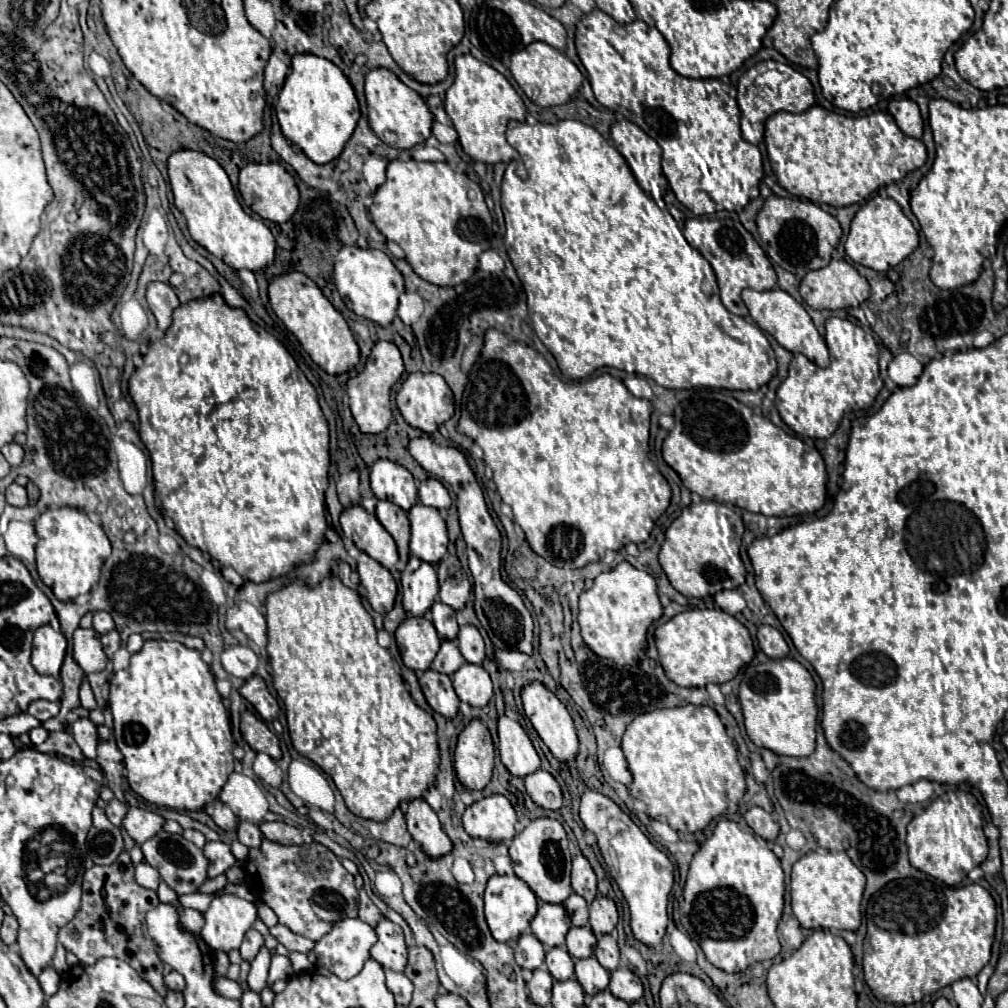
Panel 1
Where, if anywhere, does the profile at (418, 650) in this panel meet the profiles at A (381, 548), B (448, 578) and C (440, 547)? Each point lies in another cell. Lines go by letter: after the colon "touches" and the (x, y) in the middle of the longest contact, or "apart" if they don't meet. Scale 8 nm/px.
A: apart
B: apart
C: apart

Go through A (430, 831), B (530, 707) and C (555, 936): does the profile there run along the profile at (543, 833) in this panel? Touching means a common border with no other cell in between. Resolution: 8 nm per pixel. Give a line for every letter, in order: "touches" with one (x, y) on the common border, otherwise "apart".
A: apart
B: apart
C: touches (550, 903)

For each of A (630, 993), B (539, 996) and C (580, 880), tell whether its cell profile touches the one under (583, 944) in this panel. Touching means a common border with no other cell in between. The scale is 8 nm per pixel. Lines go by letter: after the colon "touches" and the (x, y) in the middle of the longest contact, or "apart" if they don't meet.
A: apart
B: apart
C: apart

